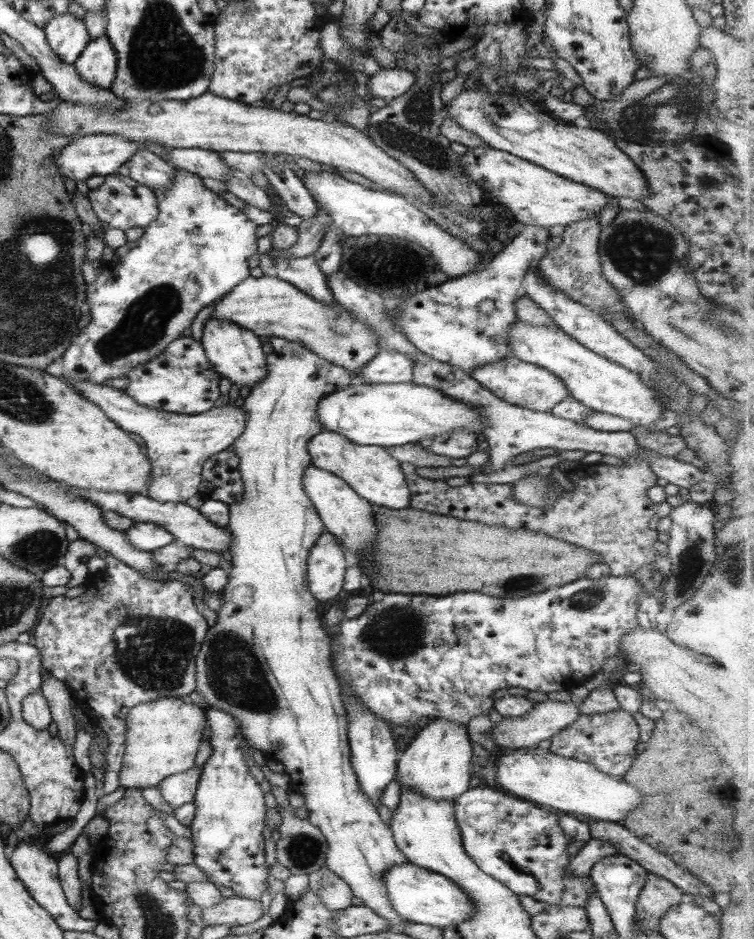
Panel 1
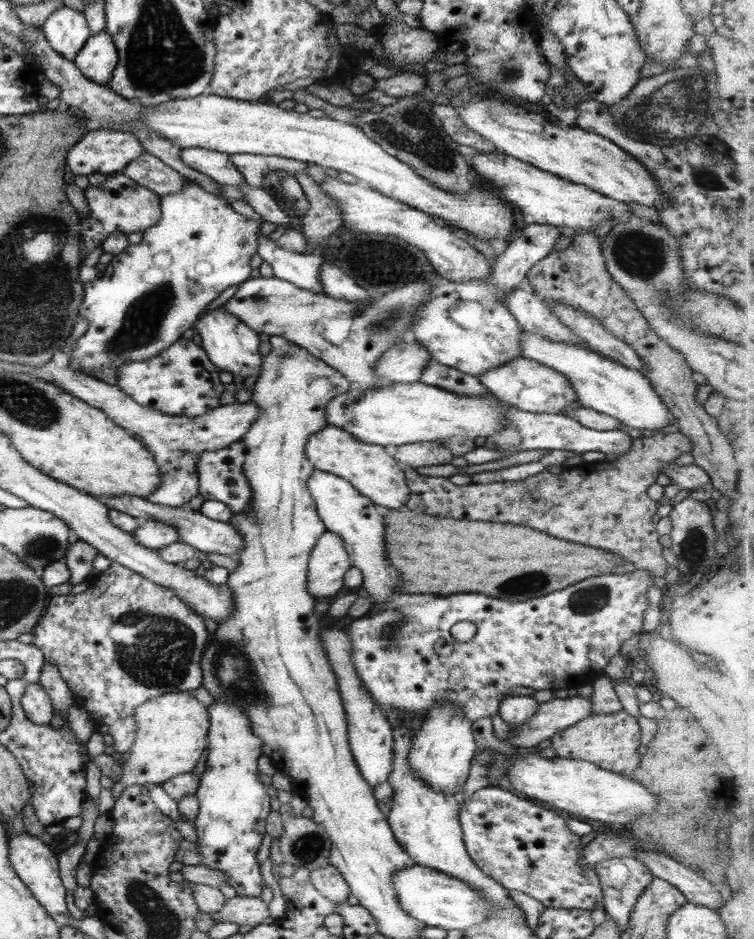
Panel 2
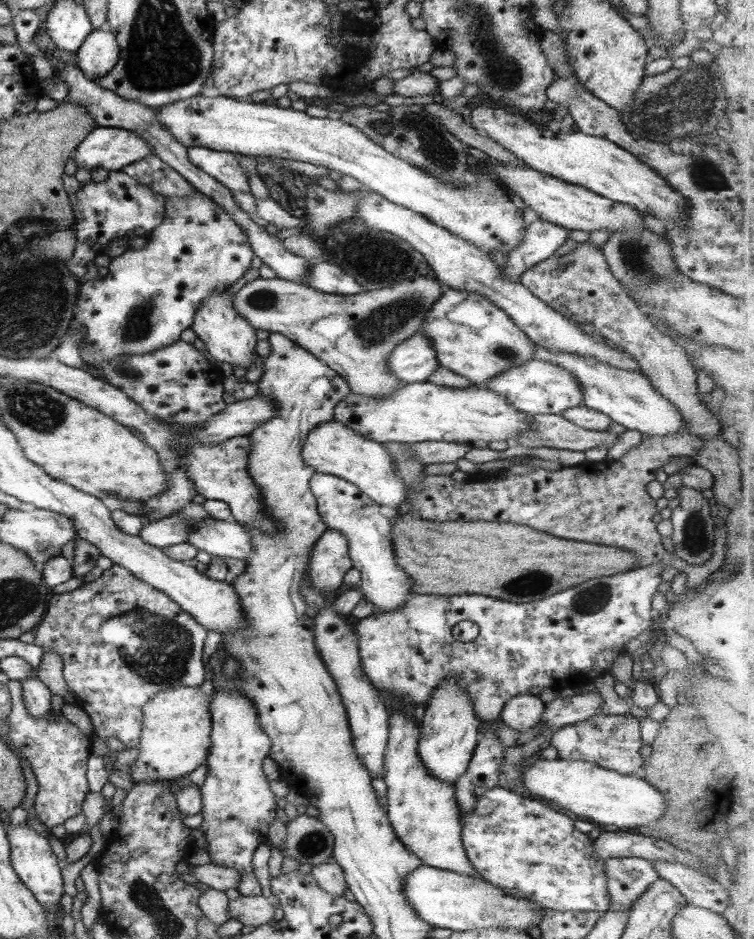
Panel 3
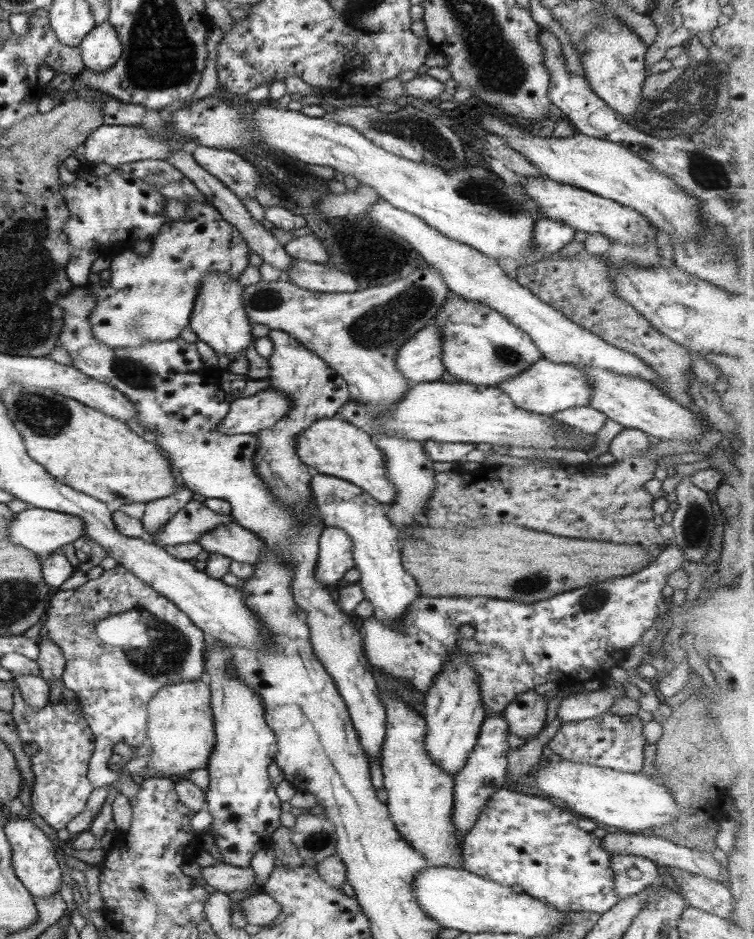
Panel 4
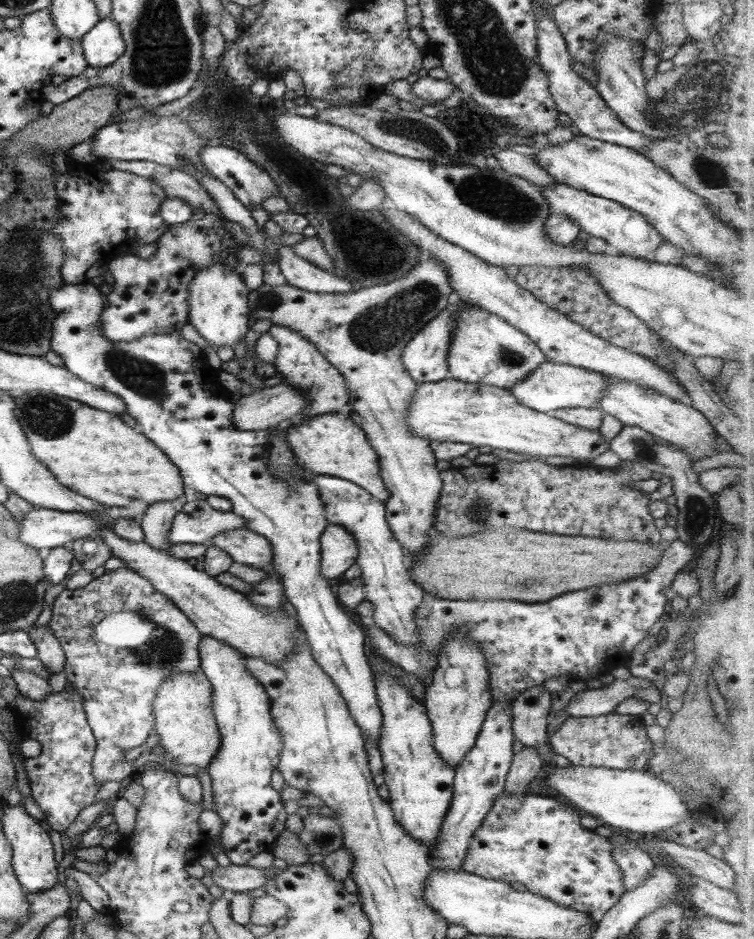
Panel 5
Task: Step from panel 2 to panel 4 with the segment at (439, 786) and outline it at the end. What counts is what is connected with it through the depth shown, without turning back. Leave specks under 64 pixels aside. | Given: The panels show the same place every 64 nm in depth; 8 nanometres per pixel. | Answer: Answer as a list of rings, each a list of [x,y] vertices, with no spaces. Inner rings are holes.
[[[454,656],[434,676],[432,686],[424,694],[426,737],[424,748],[435,766],[454,777],[467,764],[468,755],[478,740],[485,719],[484,704],[480,698],[480,684],[476,670],[464,656]]]

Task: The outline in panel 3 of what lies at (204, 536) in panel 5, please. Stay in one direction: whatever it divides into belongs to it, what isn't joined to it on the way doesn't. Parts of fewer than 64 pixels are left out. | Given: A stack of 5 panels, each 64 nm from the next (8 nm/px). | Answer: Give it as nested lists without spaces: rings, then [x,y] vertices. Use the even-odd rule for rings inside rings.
[[[190,502],[186,507],[155,522],[143,521],[139,538],[155,548],[165,548],[182,542],[187,542],[187,531],[191,522],[201,522],[209,518],[200,504]]]

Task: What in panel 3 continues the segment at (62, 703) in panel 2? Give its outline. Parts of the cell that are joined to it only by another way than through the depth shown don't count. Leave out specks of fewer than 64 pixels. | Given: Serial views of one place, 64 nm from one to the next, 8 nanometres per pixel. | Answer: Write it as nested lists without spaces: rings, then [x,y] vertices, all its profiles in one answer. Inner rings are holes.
[[[44,650],[44,656],[40,660],[35,676],[42,680],[52,694],[58,698],[65,698],[65,703],[71,702],[71,692],[63,677],[62,659],[52,650]]]

